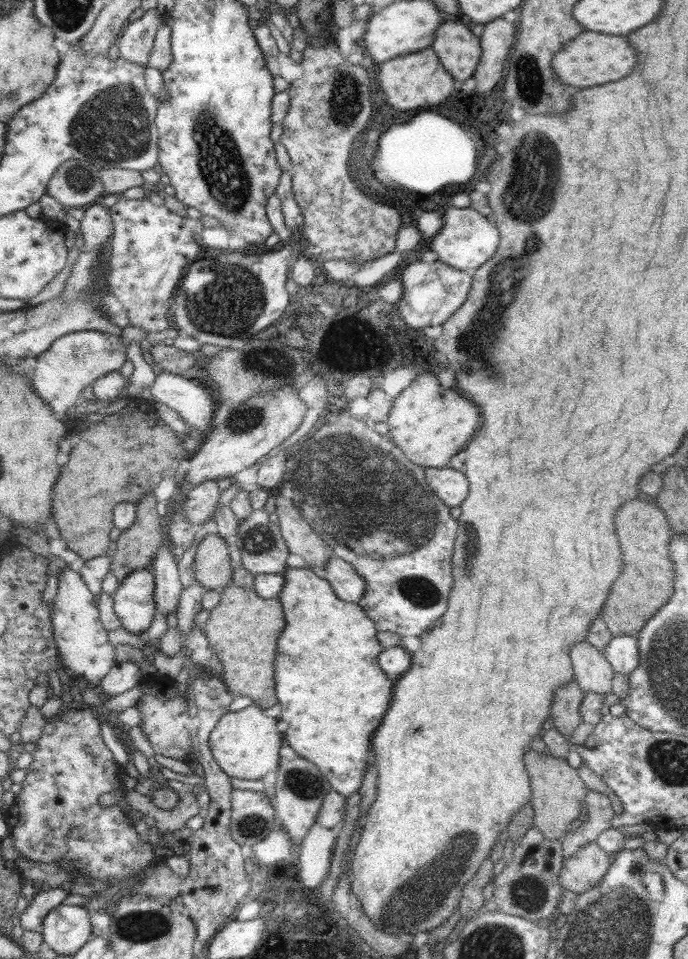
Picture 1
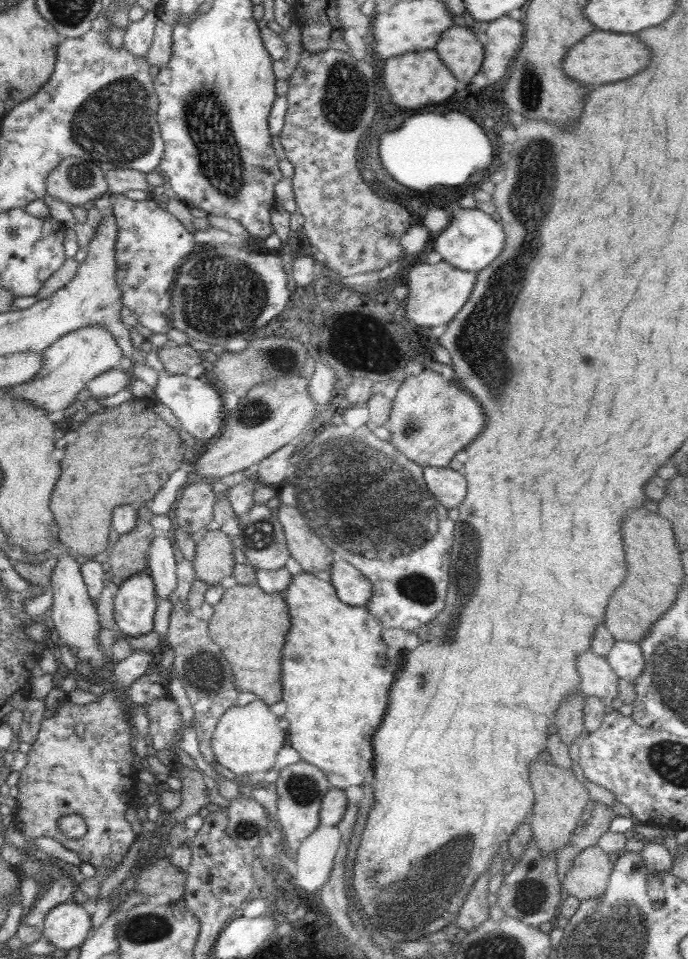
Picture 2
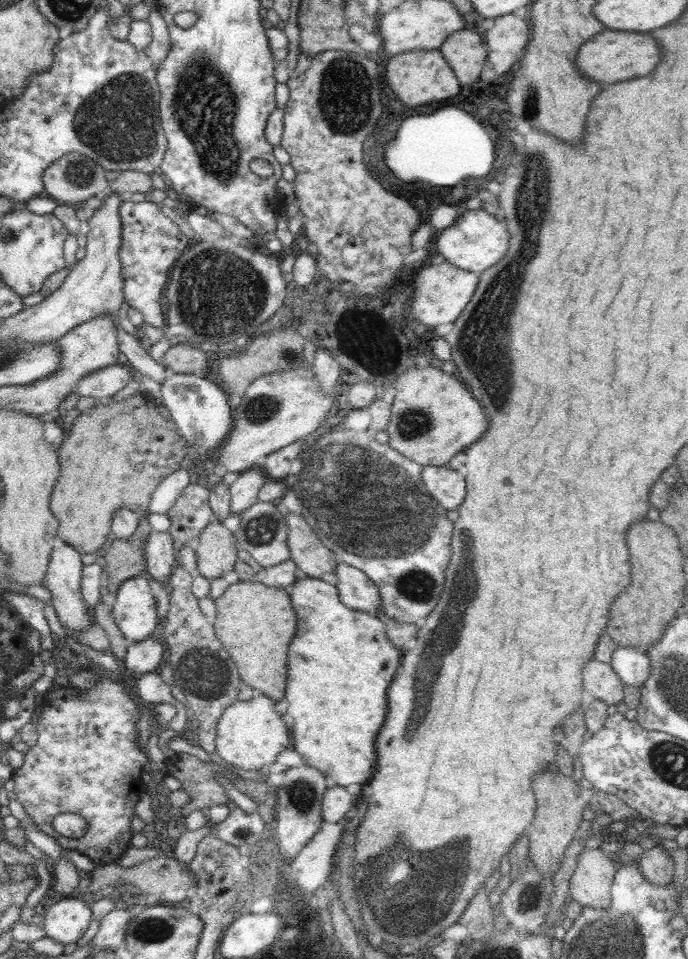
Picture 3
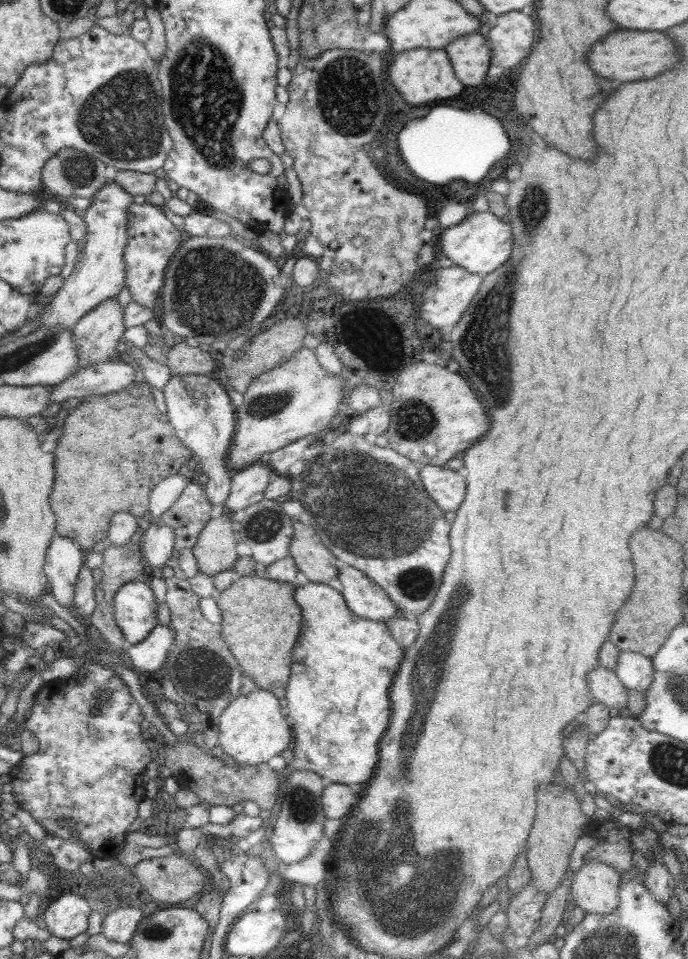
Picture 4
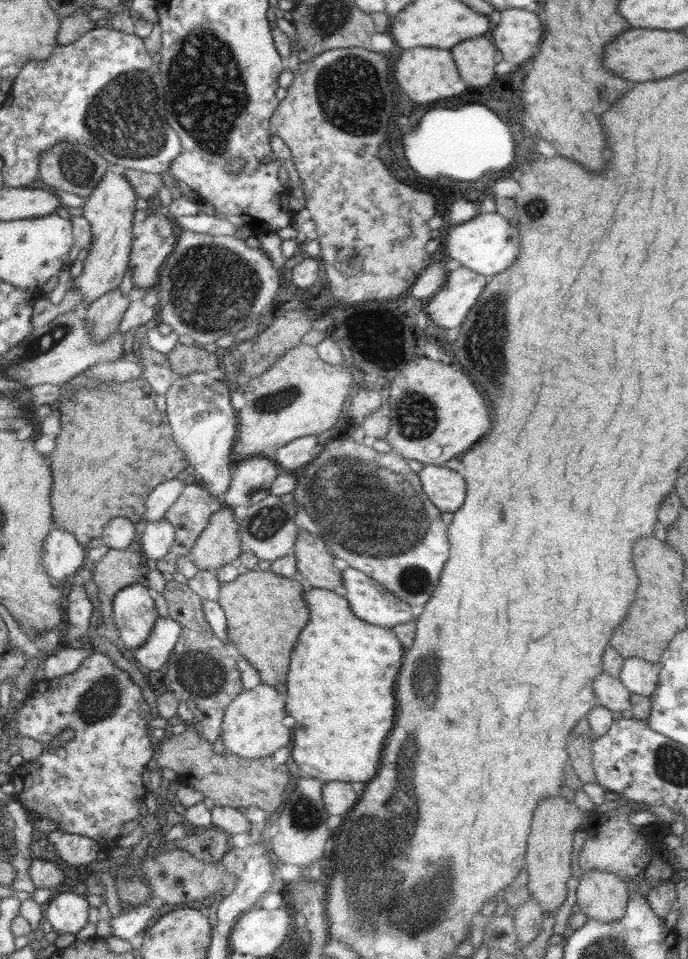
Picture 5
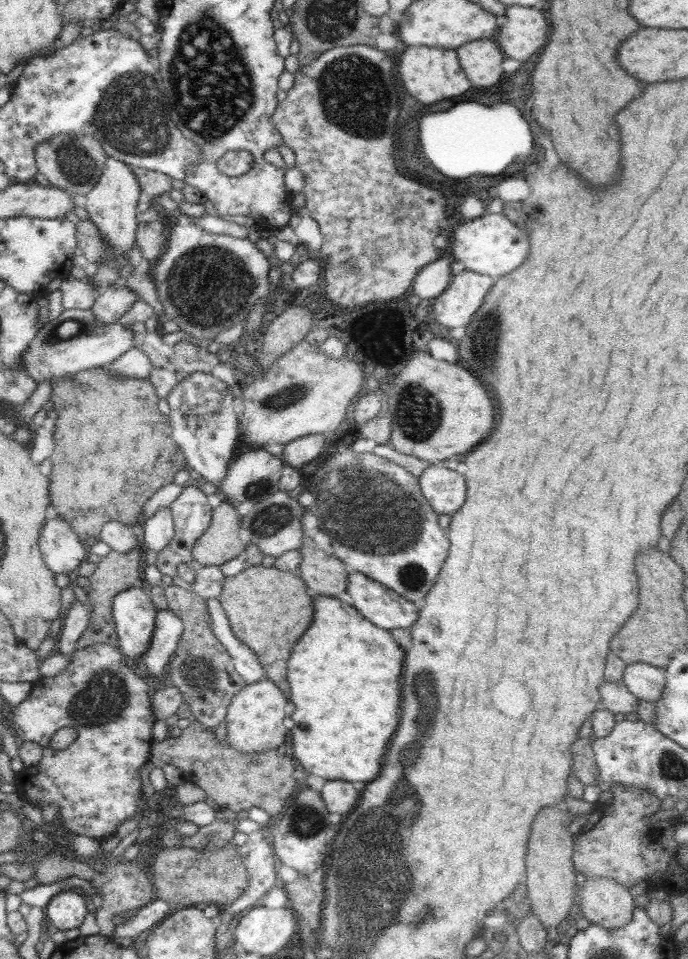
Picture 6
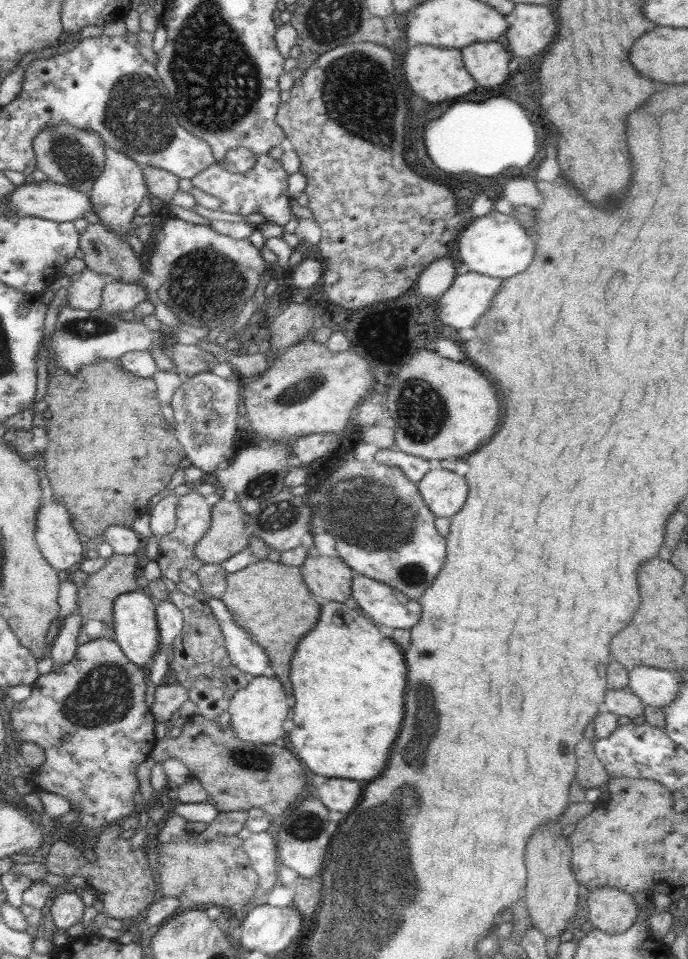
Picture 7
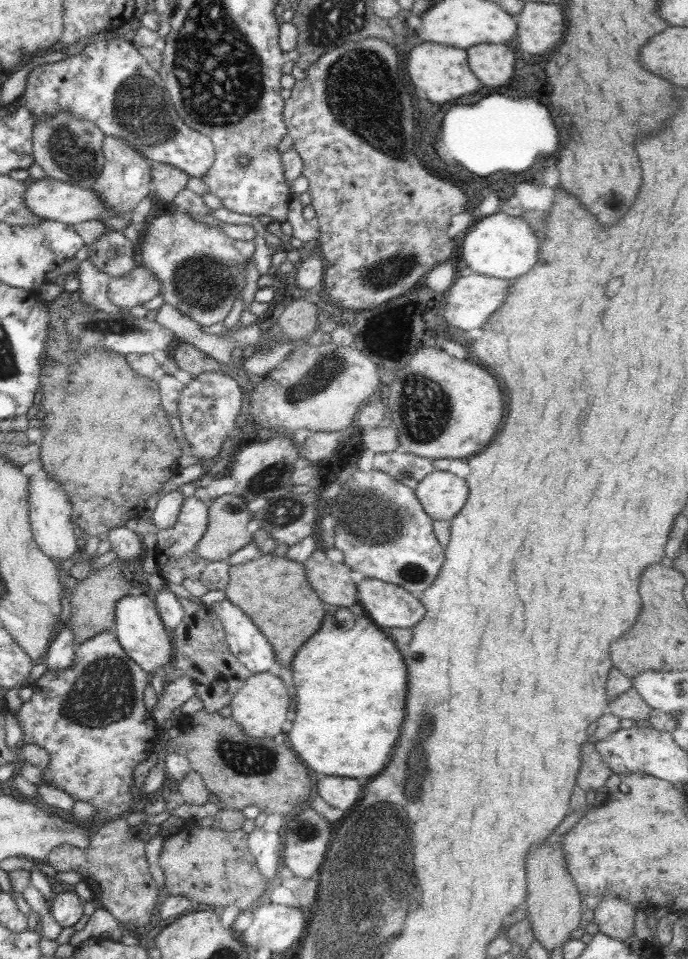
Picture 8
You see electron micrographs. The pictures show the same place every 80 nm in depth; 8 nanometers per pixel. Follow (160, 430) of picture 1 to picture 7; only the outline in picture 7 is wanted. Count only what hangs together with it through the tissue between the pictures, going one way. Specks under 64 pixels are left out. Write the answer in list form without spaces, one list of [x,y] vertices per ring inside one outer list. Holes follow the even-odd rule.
[[[50,359],[48,363],[48,391],[44,396],[44,401],[48,403],[48,424],[47,435],[49,443],[43,452],[45,460],[46,476],[52,485],[54,499],[59,500],[67,511],[70,513],[72,526],[76,529],[77,533],[84,534],[88,538],[102,536],[106,527],[112,525],[124,524],[126,527],[132,529],[133,520],[140,516],[140,512],[147,508],[150,499],[156,496],[158,492],[167,491],[170,485],[173,474],[179,468],[178,464],[185,458],[184,449],[182,445],[176,440],[175,427],[164,419],[161,413],[161,403],[157,398],[157,386],[155,381],[151,378],[138,377],[130,371],[126,371],[118,360],[112,359],[110,361],[94,361],[86,367],[82,367],[78,373],[69,373],[60,368],[60,364],[56,359]]]

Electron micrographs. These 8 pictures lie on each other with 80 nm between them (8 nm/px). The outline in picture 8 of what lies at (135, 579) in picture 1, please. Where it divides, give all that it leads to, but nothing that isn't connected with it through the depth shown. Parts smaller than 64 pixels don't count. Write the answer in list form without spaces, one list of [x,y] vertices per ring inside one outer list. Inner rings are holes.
[[[137,591],[137,593],[120,598],[115,606],[115,628],[115,636],[125,653],[142,670],[152,675],[162,668],[170,669],[174,654],[171,634],[165,629],[158,614],[156,603],[150,597]]]

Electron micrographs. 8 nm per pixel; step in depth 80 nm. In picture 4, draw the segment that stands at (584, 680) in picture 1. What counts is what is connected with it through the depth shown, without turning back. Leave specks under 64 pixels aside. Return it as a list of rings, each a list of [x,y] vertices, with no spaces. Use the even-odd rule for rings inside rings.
[[[598,664],[588,672],[586,680],[596,702],[605,704],[610,708],[628,708],[627,688],[614,671]]]

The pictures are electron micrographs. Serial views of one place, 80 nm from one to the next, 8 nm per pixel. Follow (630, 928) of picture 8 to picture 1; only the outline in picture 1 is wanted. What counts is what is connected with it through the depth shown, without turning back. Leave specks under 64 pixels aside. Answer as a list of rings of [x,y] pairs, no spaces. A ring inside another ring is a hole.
[[[596,842],[586,844],[577,850],[576,854],[563,859],[563,867],[560,869],[559,880],[564,890],[571,890],[577,895],[584,891],[600,886],[600,880],[608,874],[613,855],[604,852]]]

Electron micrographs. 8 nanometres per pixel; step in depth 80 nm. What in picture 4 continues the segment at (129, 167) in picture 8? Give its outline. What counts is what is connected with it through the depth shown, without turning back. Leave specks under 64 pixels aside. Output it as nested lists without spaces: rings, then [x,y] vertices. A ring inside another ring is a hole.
[[[107,181],[92,198],[92,204],[86,210],[85,256],[82,257],[72,271],[65,278],[63,285],[55,293],[54,298],[42,306],[39,314],[40,327],[74,326],[85,314],[96,308],[101,302],[109,298],[117,298],[118,293],[125,286],[126,263],[123,250],[128,242],[127,210],[133,203],[133,195],[126,192],[119,184]]]

